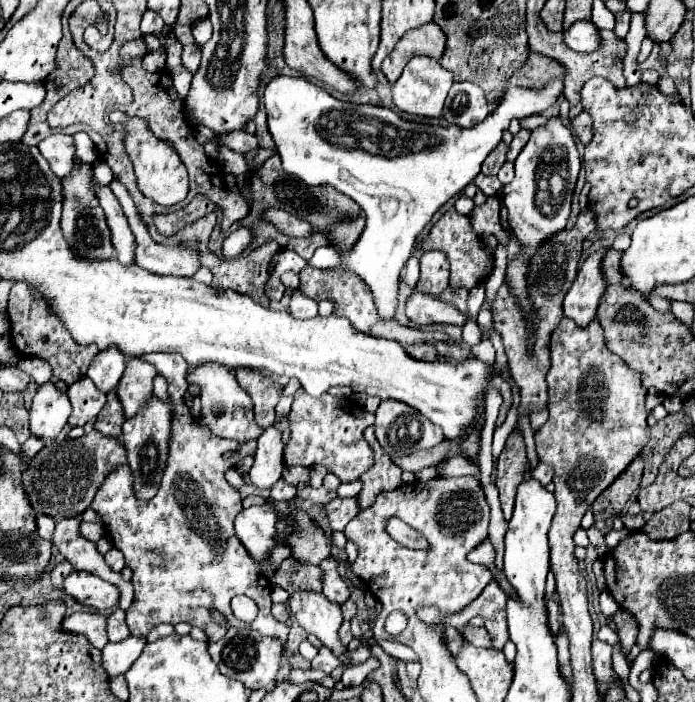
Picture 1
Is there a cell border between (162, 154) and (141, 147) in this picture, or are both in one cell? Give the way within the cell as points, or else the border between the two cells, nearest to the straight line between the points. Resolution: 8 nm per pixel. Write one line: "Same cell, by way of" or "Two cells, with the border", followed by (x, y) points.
Same cell, by way of (152, 152)

